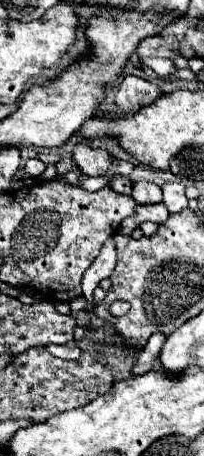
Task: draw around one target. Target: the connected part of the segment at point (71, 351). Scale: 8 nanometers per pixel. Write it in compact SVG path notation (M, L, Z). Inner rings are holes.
M77 343L69 345L49 345L49 351L59 359L77 359L81 355L81 347Z

